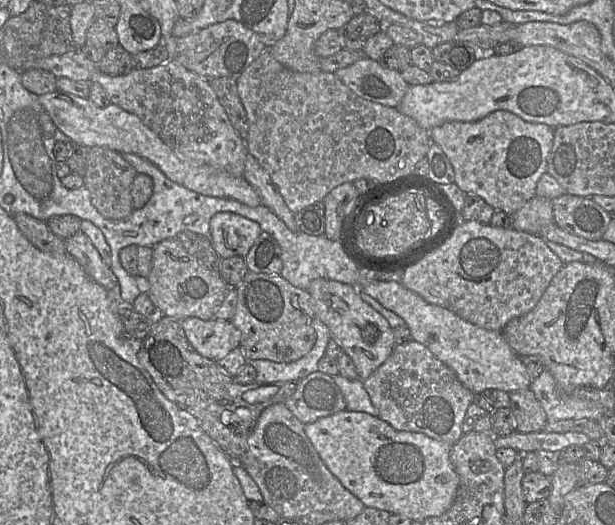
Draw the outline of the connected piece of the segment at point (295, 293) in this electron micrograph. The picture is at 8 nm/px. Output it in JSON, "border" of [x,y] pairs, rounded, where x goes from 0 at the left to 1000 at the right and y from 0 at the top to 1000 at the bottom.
{"border":[[[403,516],[382,545],[385,579],[376,613],[390,630],[390,663],[402,688],[431,684],[452,691],[476,690],[498,676],[511,659],[515,640],[509,623],[514,604],[509,571],[498,550],[473,543],[457,522],[415,520]]]}

